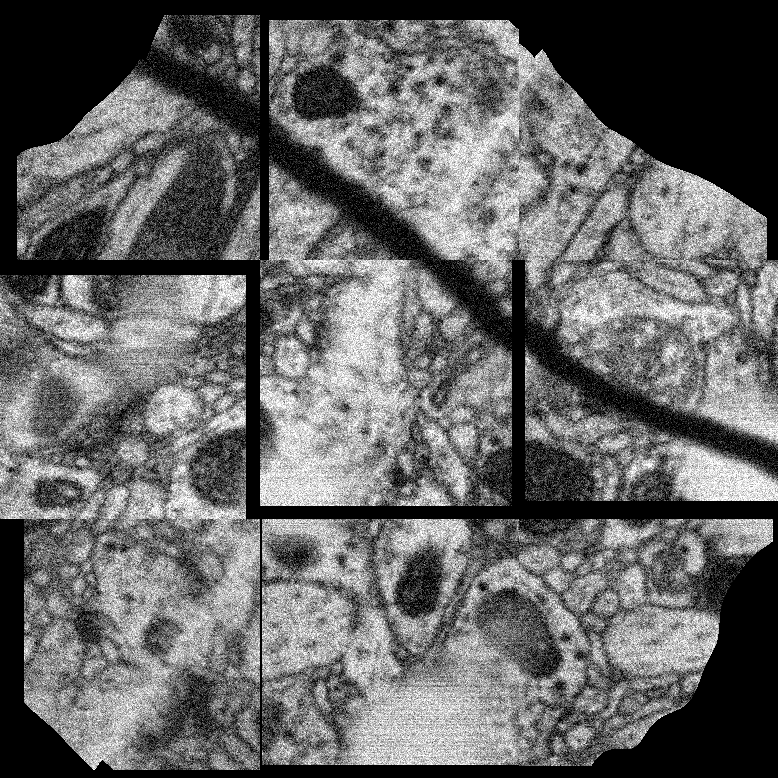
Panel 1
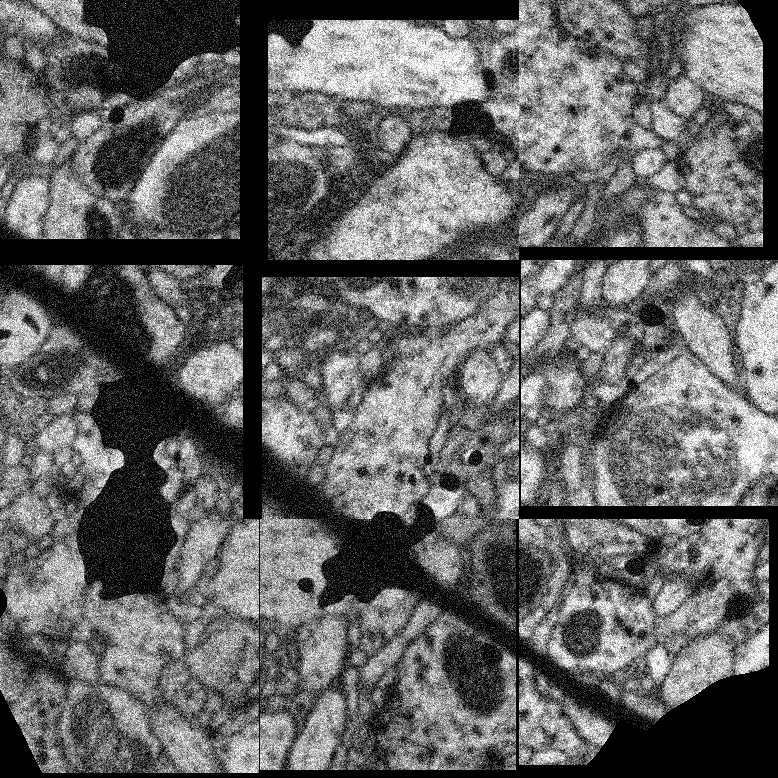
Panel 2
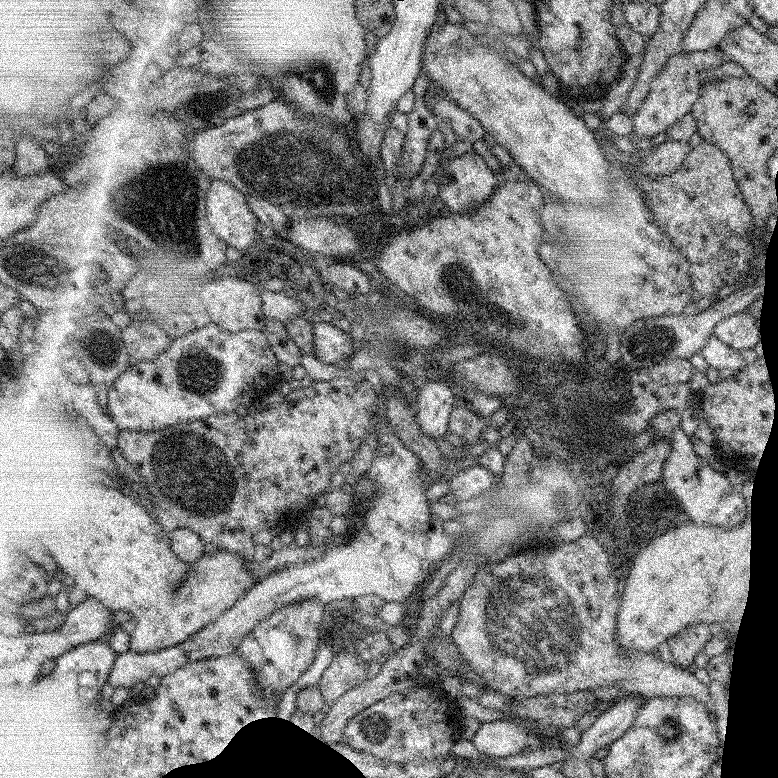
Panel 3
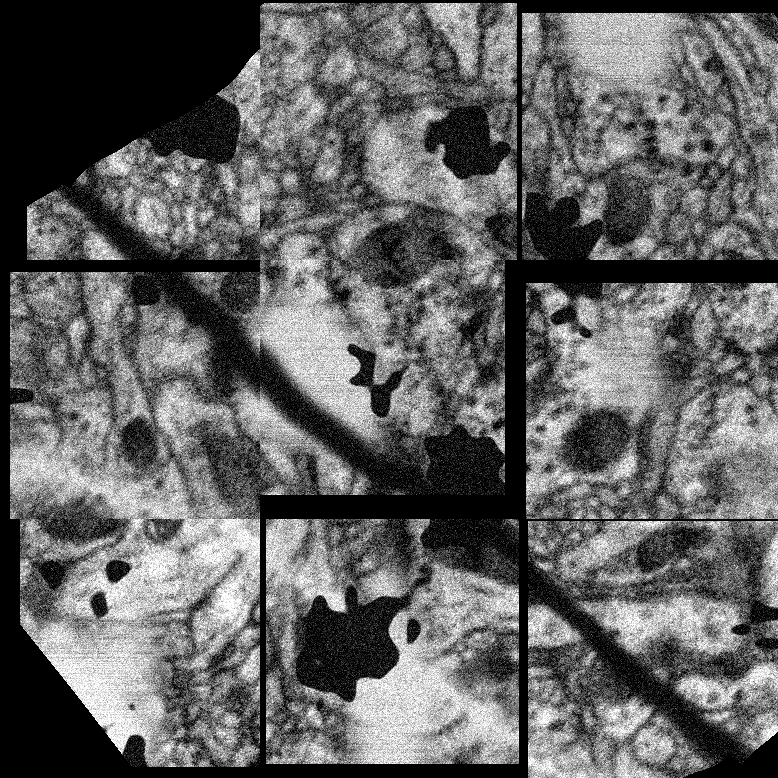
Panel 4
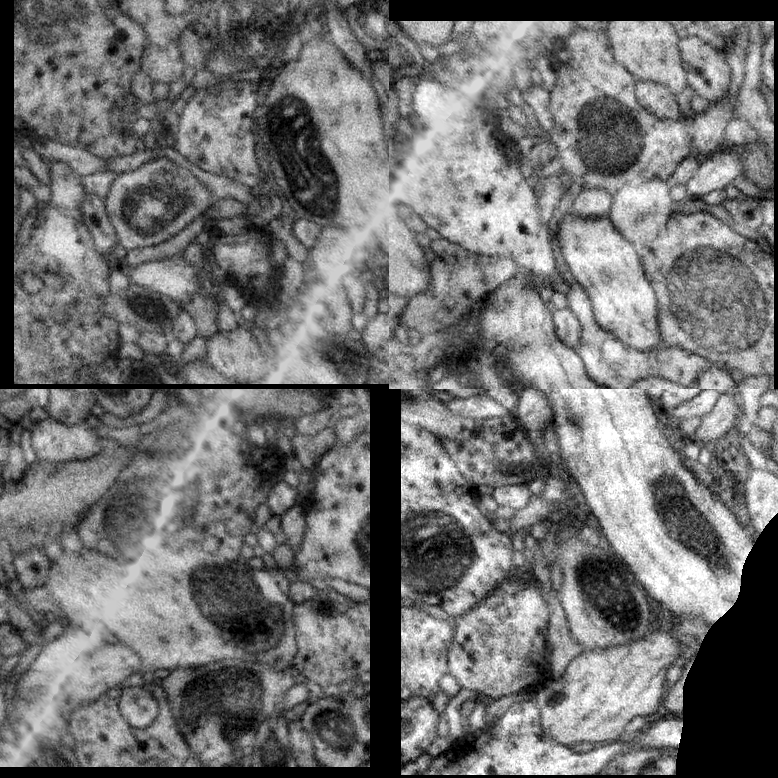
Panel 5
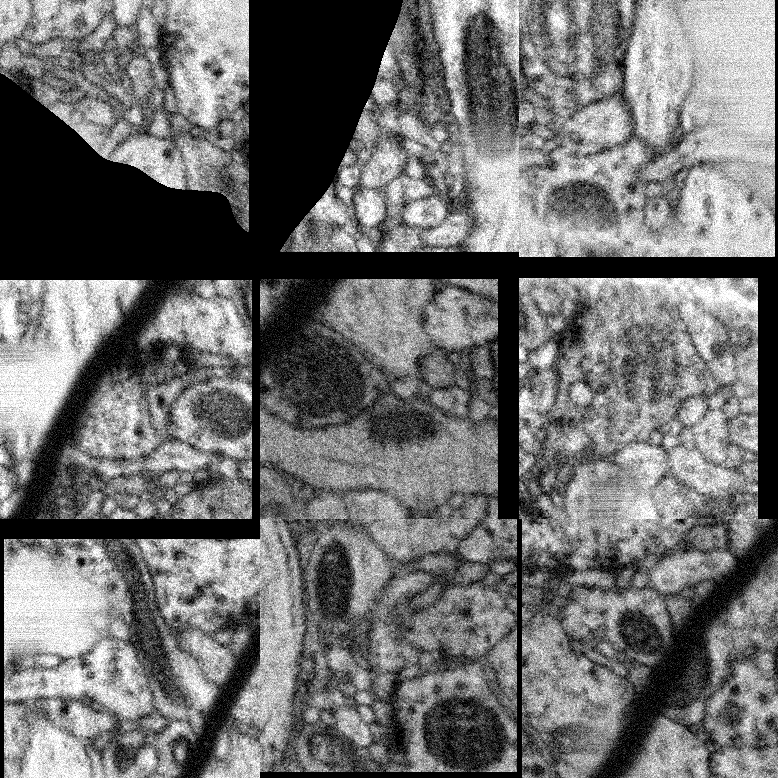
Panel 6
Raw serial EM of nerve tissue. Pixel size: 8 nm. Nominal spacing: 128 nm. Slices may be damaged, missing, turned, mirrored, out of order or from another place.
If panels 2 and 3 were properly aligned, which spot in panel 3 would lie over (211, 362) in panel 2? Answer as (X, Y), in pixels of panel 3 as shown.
(234, 285)

